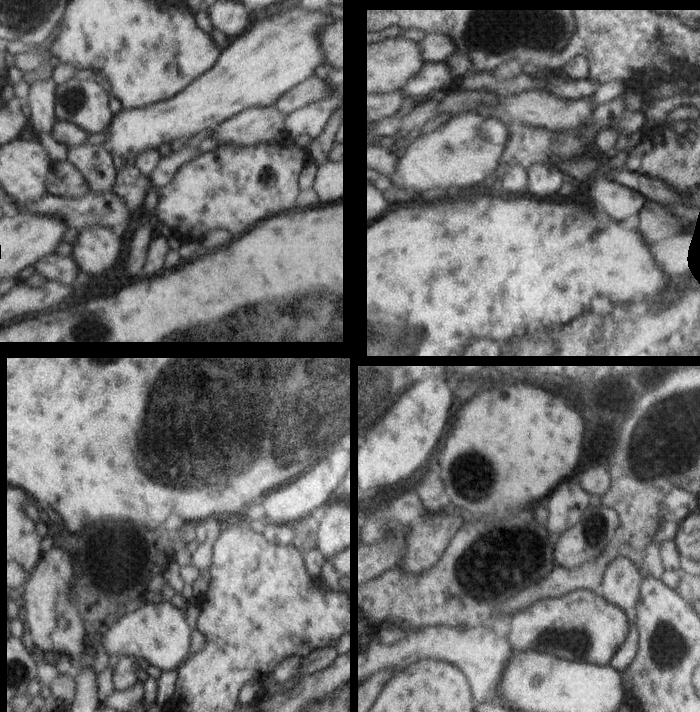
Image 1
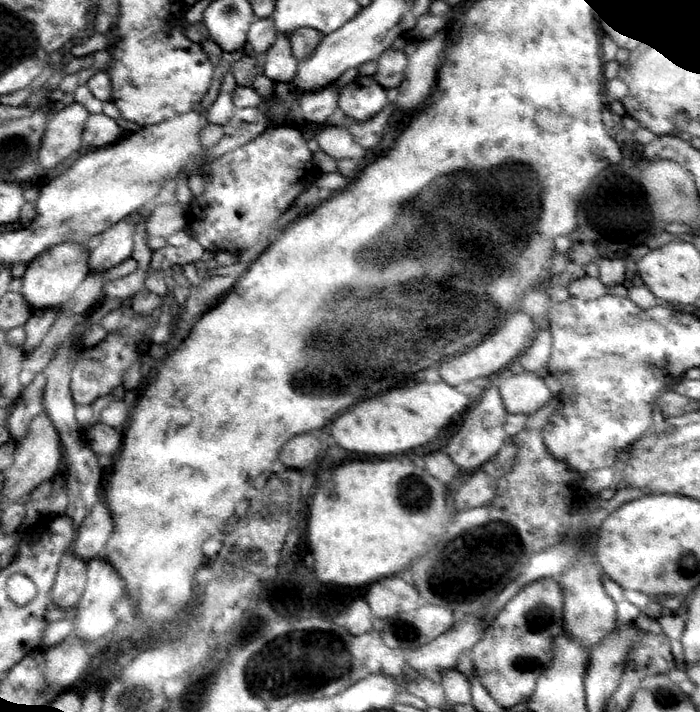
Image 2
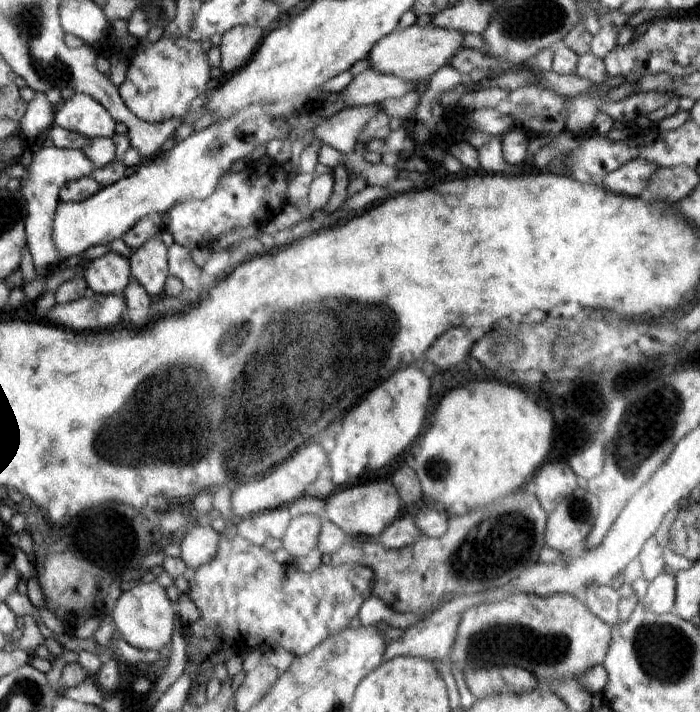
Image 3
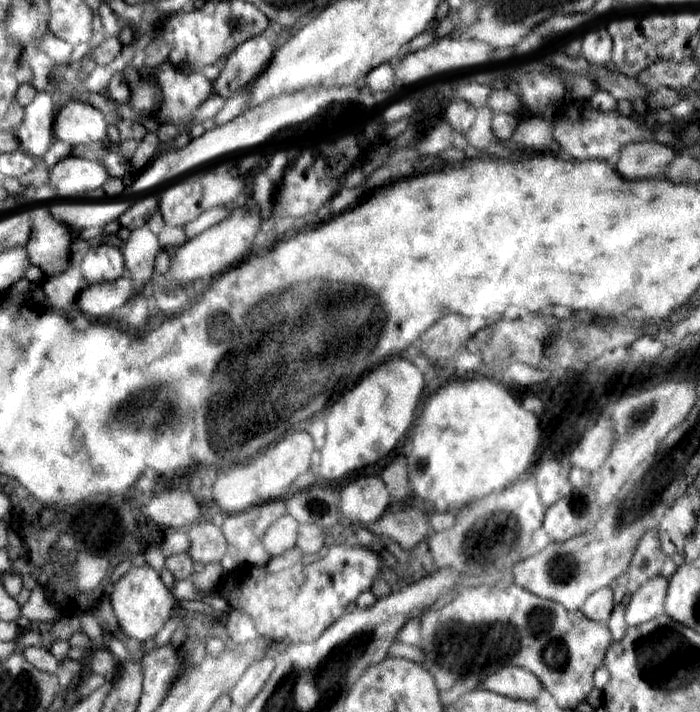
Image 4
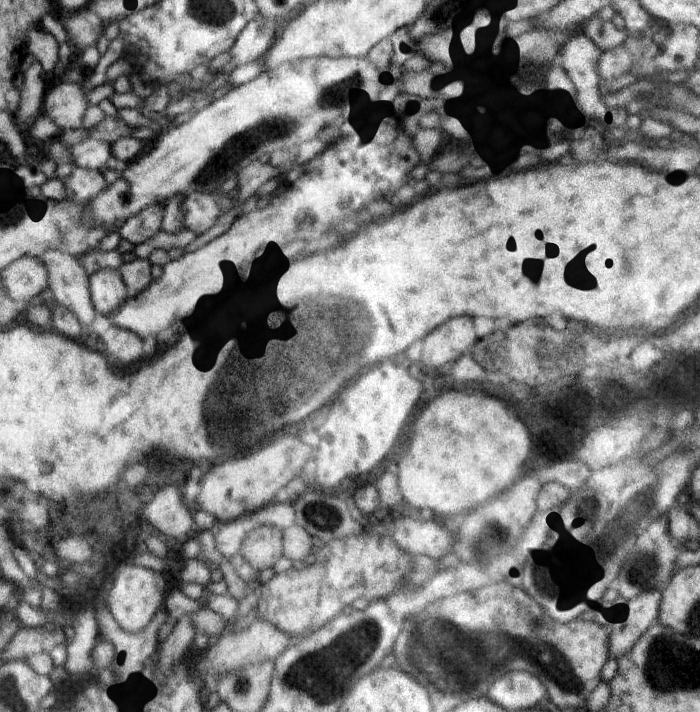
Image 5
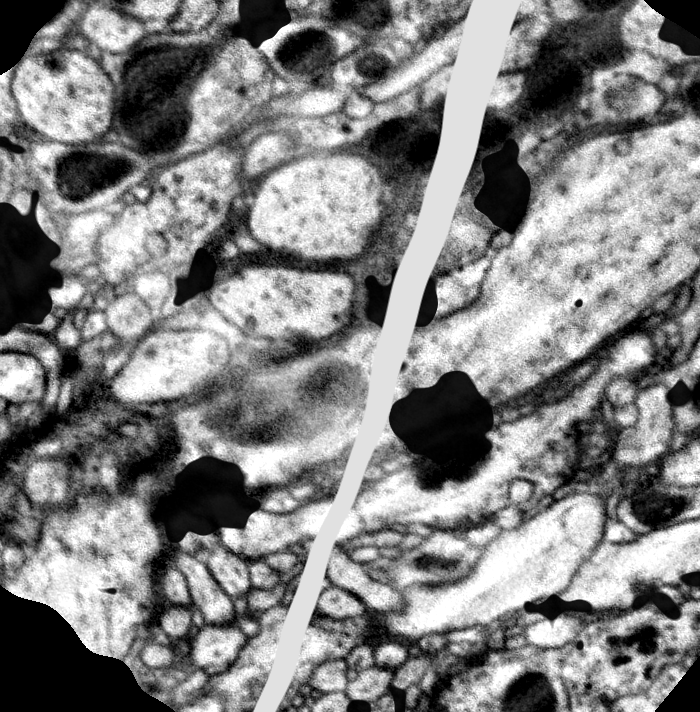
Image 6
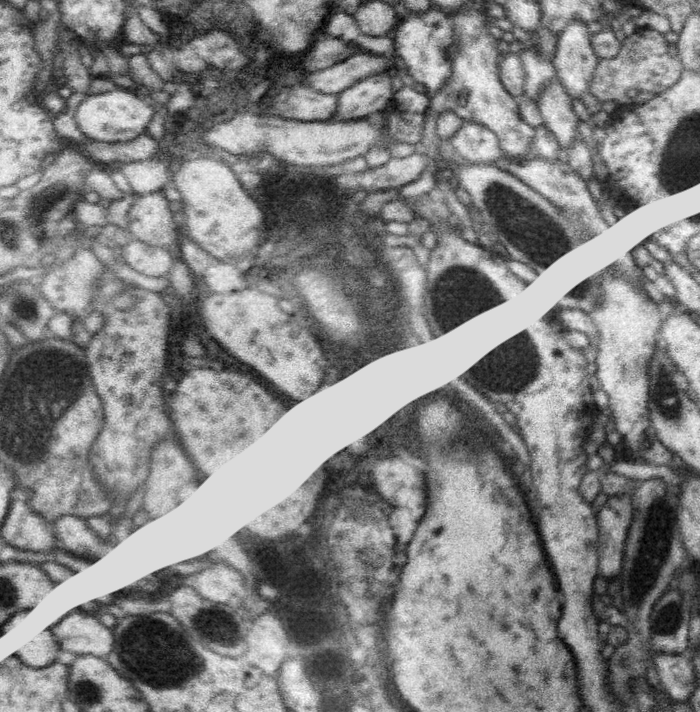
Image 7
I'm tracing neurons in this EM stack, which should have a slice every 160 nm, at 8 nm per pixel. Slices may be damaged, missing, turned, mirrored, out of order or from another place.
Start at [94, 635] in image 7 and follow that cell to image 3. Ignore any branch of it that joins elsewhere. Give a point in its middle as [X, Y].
[661, 597]

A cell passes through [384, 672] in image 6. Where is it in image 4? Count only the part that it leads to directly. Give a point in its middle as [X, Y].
[72, 175]

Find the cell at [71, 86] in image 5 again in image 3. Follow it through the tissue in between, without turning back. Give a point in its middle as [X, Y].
[83, 115]

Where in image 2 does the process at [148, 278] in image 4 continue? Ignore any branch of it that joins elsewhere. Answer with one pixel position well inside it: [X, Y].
[337, 143]

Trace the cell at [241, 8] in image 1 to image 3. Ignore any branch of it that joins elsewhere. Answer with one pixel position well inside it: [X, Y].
[237, 47]

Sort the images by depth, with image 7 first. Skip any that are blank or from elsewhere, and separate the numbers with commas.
7, 6, 5, 4, 3, 2, 1

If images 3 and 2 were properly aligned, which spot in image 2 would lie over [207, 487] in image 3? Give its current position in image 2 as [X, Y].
[525, 274]

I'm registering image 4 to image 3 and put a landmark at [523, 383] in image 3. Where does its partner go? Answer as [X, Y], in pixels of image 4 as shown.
[521, 378]

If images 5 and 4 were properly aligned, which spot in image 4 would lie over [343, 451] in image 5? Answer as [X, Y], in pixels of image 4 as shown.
[341, 445]

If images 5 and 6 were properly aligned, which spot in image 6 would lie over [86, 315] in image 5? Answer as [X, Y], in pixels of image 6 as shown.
[207, 584]

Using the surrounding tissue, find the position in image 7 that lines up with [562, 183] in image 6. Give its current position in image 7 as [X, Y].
[412, 644]

